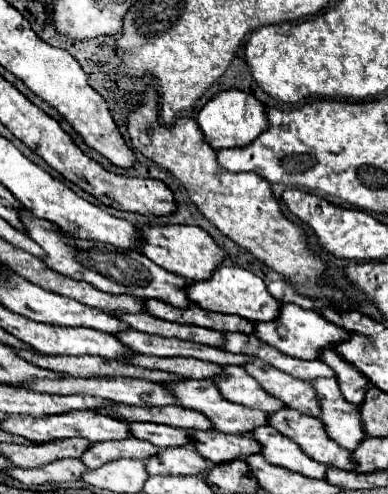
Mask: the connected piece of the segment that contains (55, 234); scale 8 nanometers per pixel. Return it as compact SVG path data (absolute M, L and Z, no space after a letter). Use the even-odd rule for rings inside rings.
M28 209L20 211L20 221L24 223L26 233L46 251L44 263L60 275L66 275L76 281L86 281L94 285L96 289L102 289L114 295L126 293L126 295L140 297L140 299L160 299L174 307L186 307L190 303L188 297L184 297L184 289L180 289L180 285L188 285L188 281L182 279L180 275L174 275L158 267L148 257L138 253L136 249L118 249L114 245L106 245L100 241L72 237L64 233L58 225L52 225L46 219L34 217L32 211Z

